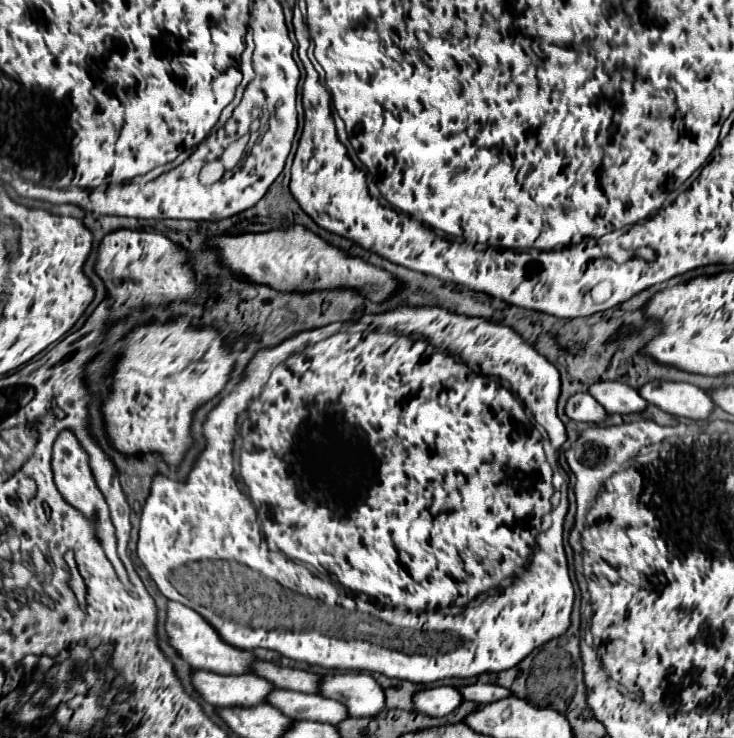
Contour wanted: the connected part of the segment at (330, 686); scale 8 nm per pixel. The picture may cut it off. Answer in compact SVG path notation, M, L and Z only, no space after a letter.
M368 673L324 675L320 693L342 701L348 707L350 717L376 717L386 705L384 689Z

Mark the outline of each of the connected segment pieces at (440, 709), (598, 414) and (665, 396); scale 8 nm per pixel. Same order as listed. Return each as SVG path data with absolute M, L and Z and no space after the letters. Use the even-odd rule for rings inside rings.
M432 687L414 695L414 705L420 713L430 717L446 717L464 703L464 697L454 687Z
M578 393L570 397L566 403L566 415L572 421L584 421L584 423L602 423L608 417L604 407L590 393Z
M646 383L638 391L650 405L660 407L666 413L676 417L686 417L692 421L706 421L714 411L714 401L710 395L690 383Z

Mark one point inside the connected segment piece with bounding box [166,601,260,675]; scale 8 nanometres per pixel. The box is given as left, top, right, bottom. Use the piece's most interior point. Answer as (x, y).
(190, 635)

